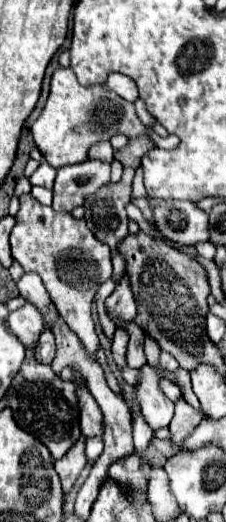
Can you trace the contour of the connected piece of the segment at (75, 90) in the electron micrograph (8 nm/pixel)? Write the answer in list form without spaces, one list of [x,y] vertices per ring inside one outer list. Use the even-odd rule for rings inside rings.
[[[58,67],[52,75],[50,83],[50,95],[48,101],[32,125],[32,135],[34,143],[40,149],[42,157],[54,167],[64,167],[64,165],[74,165],[74,163],[84,163],[88,159],[88,149],[104,139],[110,139],[114,133],[126,133],[128,137],[138,137],[146,133],[146,127],[138,119],[134,105],[124,101],[120,95],[116,95],[112,89],[106,85],[94,85],[94,87],[82,87],[76,81],[76,75],[72,73],[70,67]],[[108,113],[120,115],[118,123],[112,123],[108,127],[100,127],[102,119]]]

